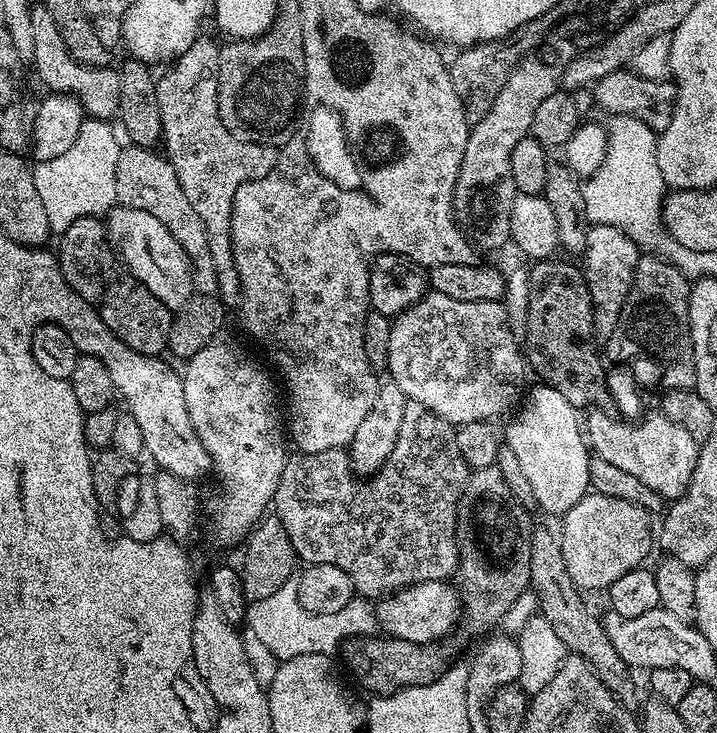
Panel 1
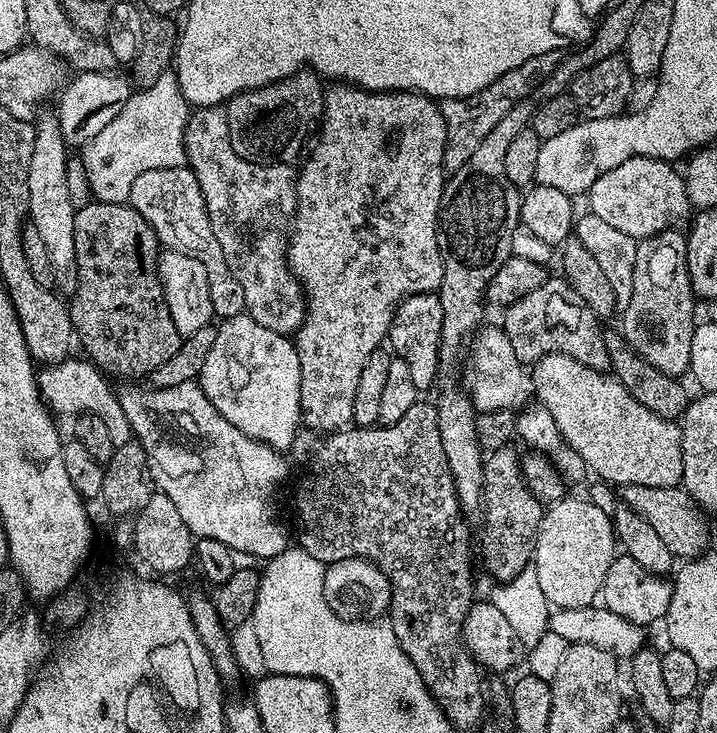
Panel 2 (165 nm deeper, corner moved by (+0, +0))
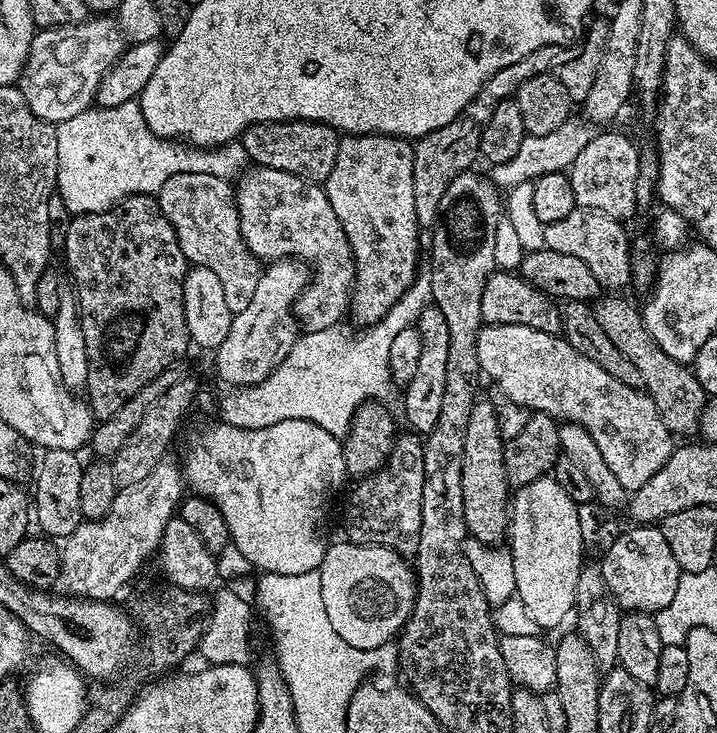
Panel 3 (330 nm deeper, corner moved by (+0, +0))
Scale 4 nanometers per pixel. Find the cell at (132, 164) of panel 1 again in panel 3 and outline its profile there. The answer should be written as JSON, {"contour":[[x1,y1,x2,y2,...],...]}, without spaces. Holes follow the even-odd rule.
{"contour":[[176,174,160,188,158,199,162,214,174,226,174,234,178,234,182,254,189,265,214,270,218,282,222,282,226,306,230,306,233,314,241,312,254,299,262,264,242,238,233,185,213,175]]}

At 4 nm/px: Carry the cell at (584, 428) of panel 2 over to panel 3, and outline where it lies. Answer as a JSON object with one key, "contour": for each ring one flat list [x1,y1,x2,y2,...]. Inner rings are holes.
{"contour":[[484,324,476,334,476,353,481,373,488,375,510,402,518,402,518,406,528,409,529,413,544,412,557,421,582,425,590,438,594,438,606,466,610,466,610,471,629,493,646,486,646,482,666,466,674,447,674,436,662,418,658,418,658,410,647,392,618,382,618,378,606,374,602,366,590,362,590,358,582,358,574,346,564,341,563,335,517,324]]}

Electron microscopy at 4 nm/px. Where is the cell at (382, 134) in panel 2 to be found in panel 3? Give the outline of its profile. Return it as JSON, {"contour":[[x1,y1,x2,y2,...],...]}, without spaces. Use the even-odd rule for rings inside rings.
{"contour":[[345,135,338,146,338,158,334,158,334,170,330,170,322,187,330,198,330,206,334,206,334,214,338,214,338,222,342,222,342,230,346,232,356,263,351,319,356,319,360,326,377,324,406,294,421,271,422,226,414,210,414,147,403,136]]}

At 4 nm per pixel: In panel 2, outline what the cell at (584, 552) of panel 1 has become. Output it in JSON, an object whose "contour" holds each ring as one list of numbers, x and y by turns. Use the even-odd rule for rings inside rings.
{"contour":[[565,498,547,505,540,527,536,529,536,547,532,564,538,574,542,593,553,609,586,608,603,589,606,570,618,555,618,541,612,529,612,517,588,500]]}

